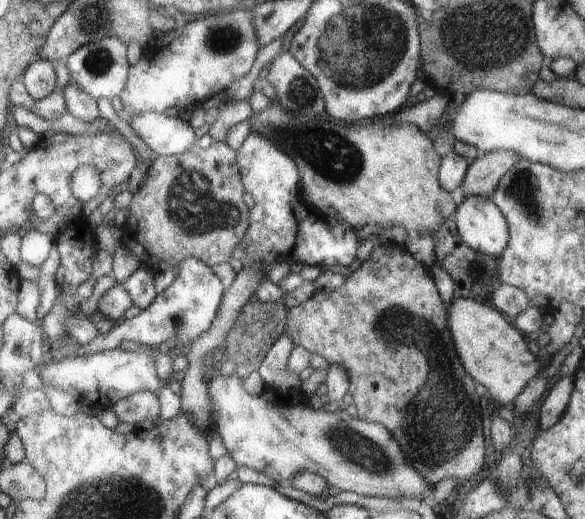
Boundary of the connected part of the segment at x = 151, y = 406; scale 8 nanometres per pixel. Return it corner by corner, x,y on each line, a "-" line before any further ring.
140,391
128,398
120,400
113,405
121,422
127,422
140,426
148,420
160,418
162,406
157,393
152,391

